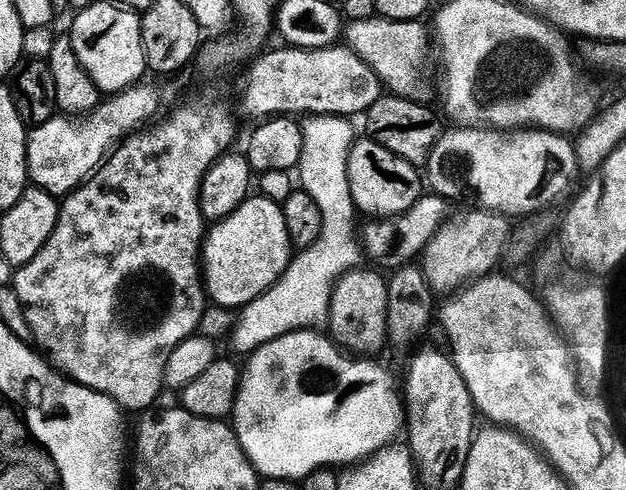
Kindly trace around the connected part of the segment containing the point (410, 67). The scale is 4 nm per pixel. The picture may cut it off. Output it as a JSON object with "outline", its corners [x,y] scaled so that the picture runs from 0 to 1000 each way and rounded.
{"outline":[[[612,35],[561,43],[553,55],[553,88],[567,112],[601,143],[602,157],[625,192],[671,204],[690,186],[690,96],[693,104],[692,73],[674,49],[671,43]]]}

